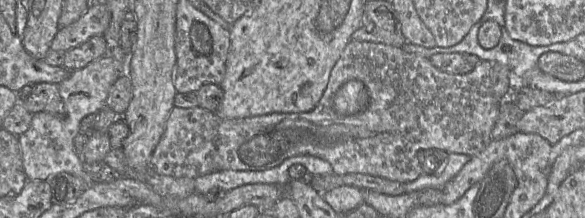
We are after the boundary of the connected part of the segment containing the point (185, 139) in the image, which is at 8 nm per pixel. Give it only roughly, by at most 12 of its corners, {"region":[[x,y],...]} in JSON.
{"region":[[351,39],[314,109],[174,107],[160,175],[296,155],[407,183],[419,150],[473,157],[501,101],[465,74]]}

